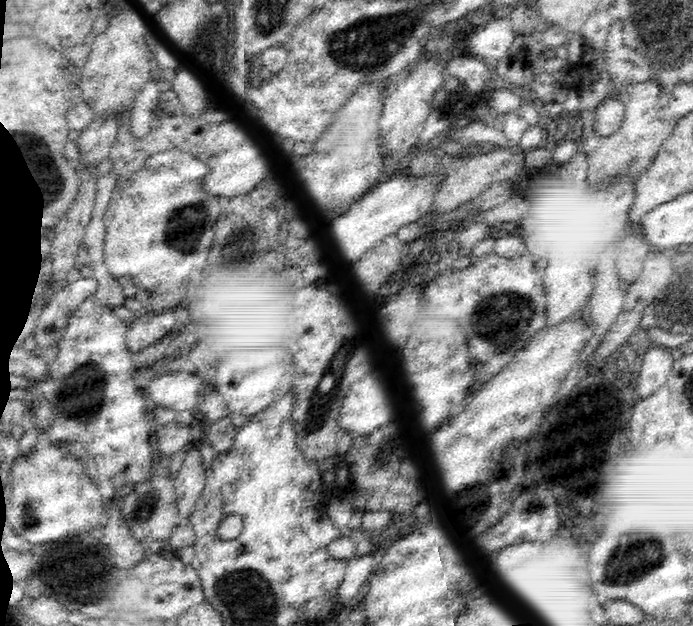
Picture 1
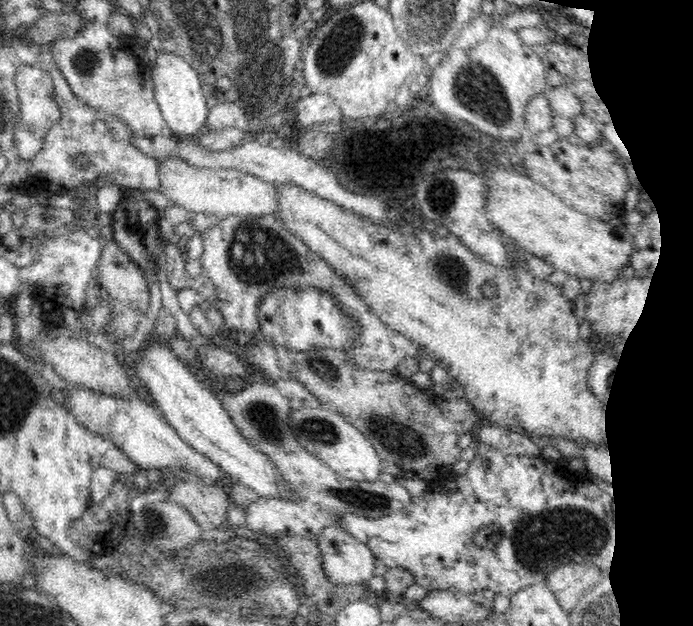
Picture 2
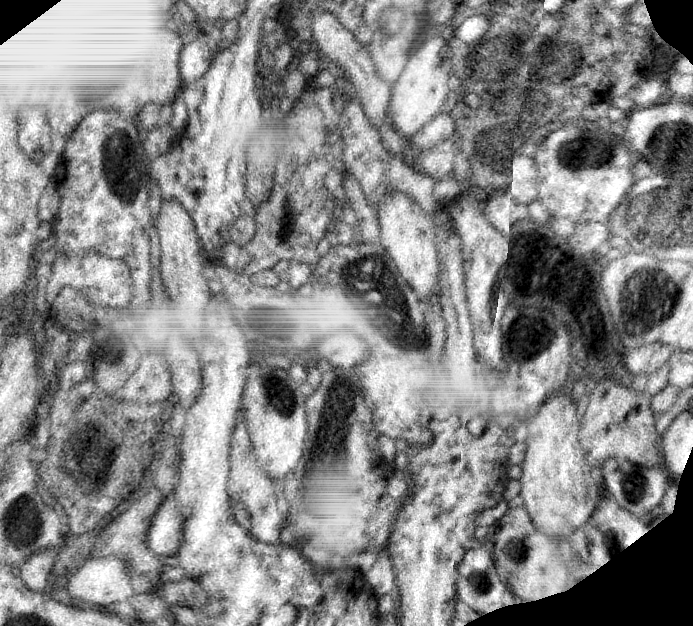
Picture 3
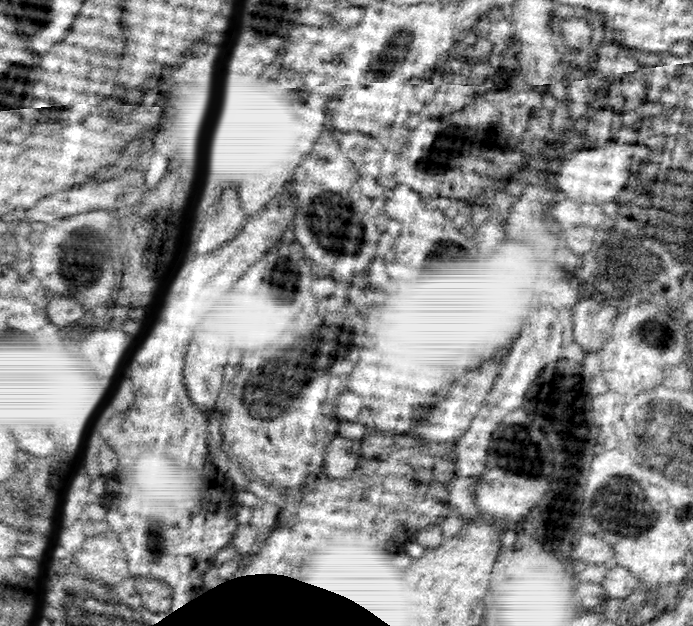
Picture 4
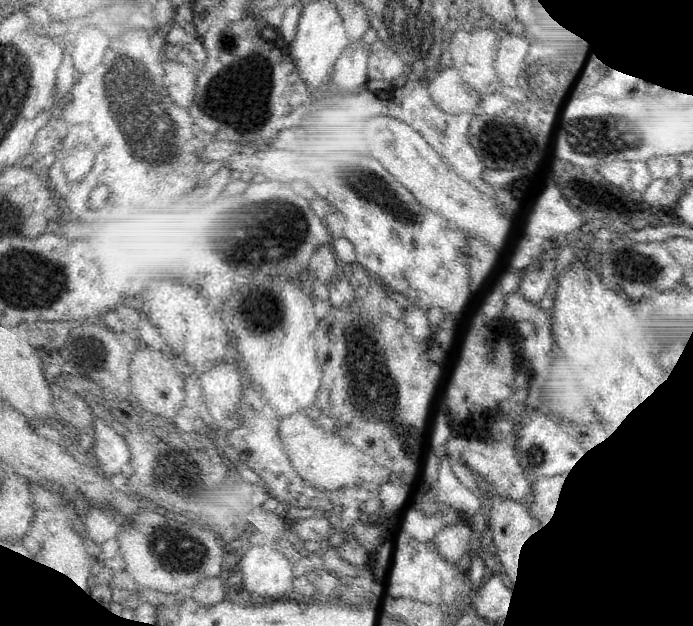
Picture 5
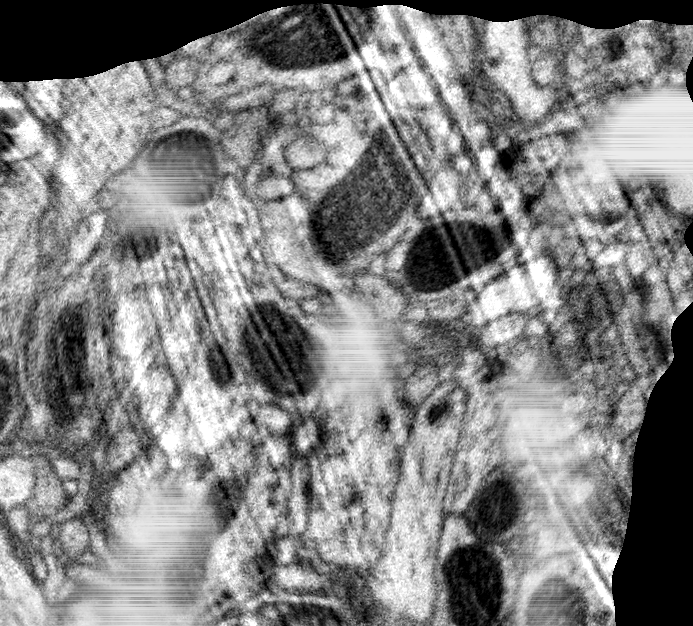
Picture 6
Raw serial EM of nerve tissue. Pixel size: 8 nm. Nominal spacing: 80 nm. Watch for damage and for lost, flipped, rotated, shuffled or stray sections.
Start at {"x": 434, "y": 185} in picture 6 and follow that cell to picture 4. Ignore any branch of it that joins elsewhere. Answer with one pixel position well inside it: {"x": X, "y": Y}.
{"x": 457, "y": 92}

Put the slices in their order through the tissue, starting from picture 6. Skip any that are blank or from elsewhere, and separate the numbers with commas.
6, 5, 4, 3, 2, 1

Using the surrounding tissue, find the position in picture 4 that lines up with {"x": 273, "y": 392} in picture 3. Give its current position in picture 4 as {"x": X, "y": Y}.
{"x": 279, "y": 285}

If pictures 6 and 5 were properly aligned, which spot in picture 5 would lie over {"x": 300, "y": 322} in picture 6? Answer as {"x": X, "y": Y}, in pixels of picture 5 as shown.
{"x": 246, "y": 201}

